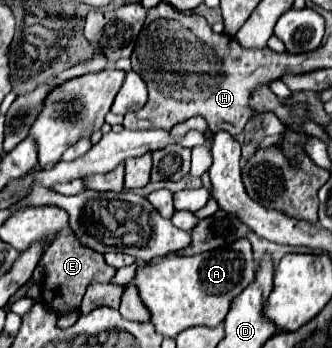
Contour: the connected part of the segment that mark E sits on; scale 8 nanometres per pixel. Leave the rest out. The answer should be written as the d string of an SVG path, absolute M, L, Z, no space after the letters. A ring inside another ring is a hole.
M65 232L43 250L39 266L43 266L45 272L41 282L41 300L55 314L79 312L85 288L91 282L111 282L117 272L115 268L109 268L109 264L105 264L103 254L81 246L73 234L65 236Z

